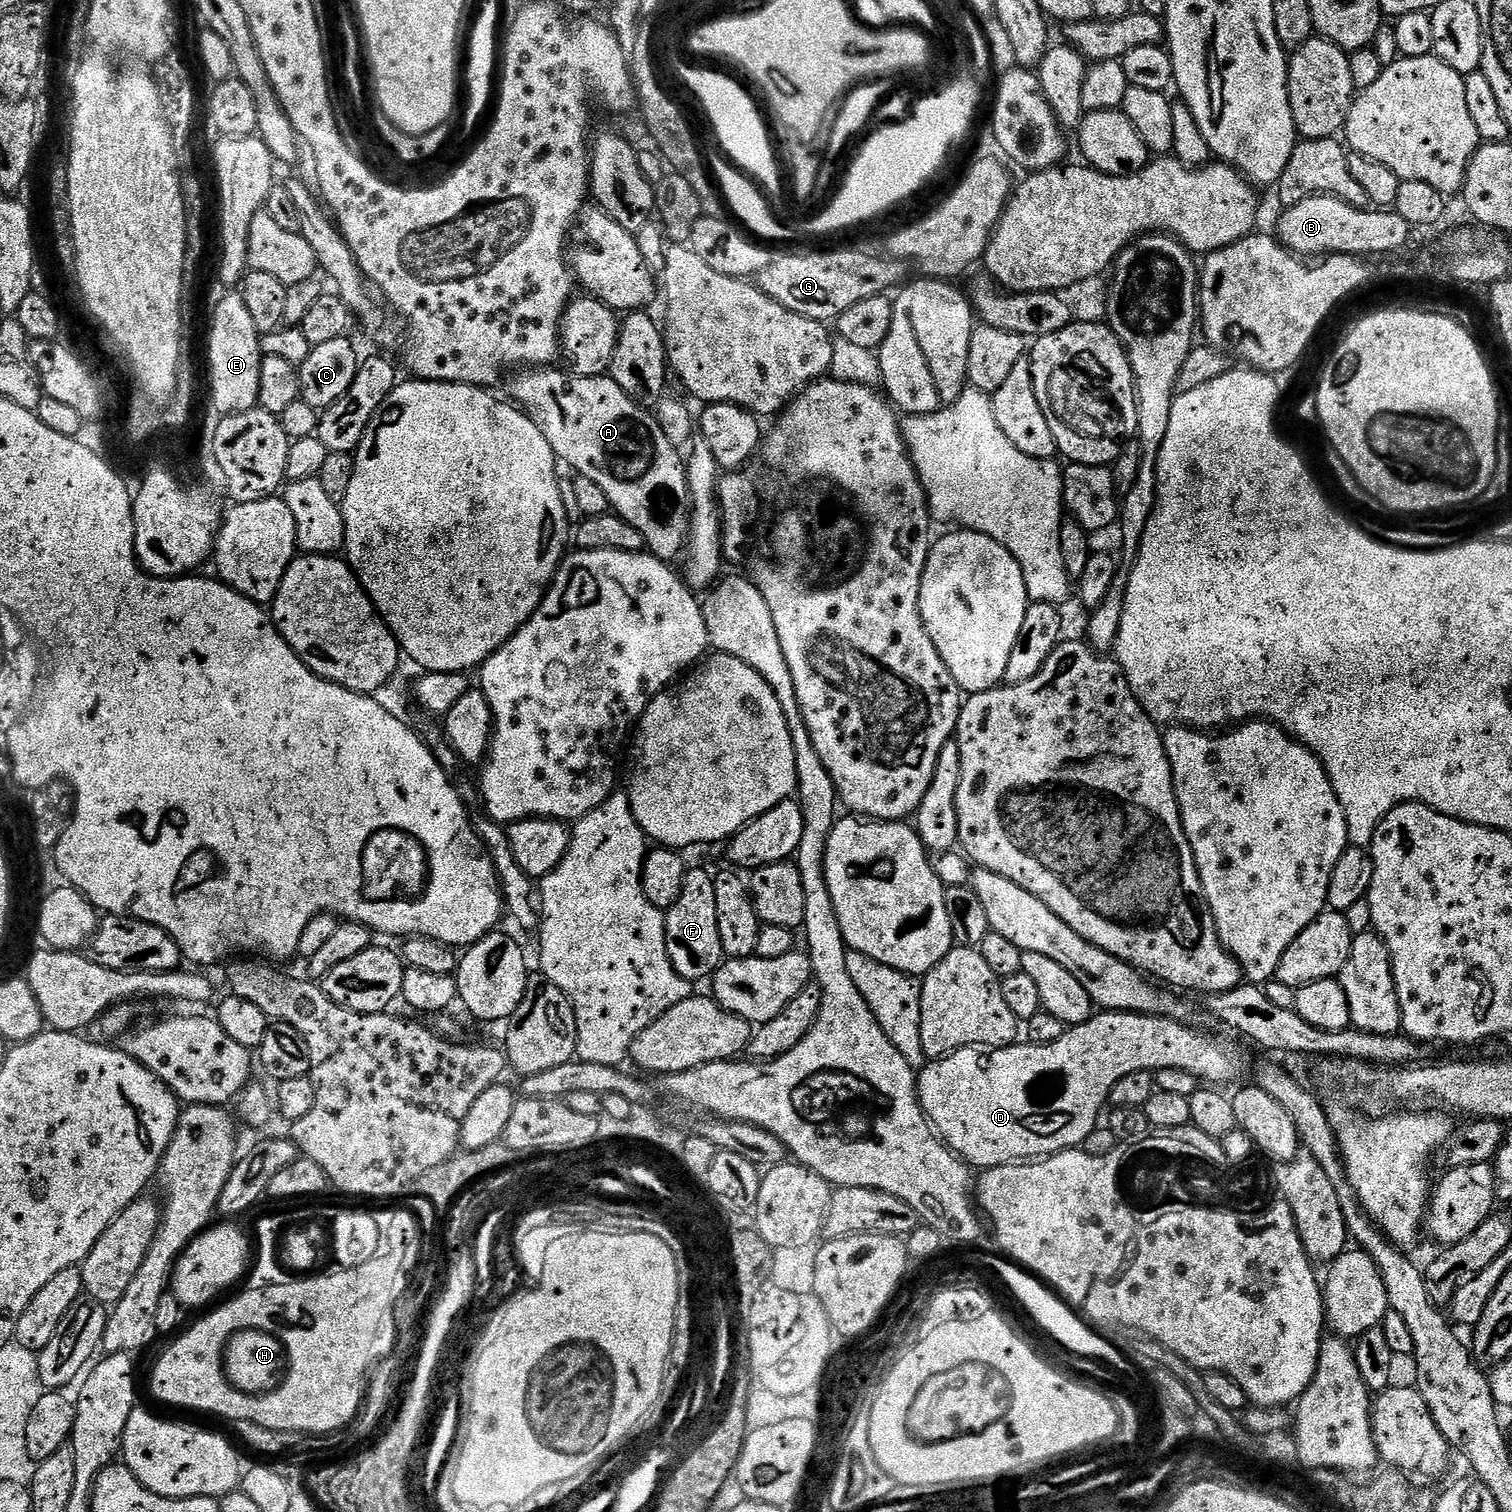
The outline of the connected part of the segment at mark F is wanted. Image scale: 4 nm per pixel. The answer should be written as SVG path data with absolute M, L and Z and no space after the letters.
M689 867L684 874L682 894L678 894L678 902L667 909L664 917L666 950L674 970L683 980L707 981L726 959L722 950L722 937L718 935L718 906L714 902L712 877L711 871Z

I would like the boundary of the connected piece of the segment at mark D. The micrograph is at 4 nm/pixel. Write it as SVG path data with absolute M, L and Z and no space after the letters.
M1101 1011L1094 1014L1086 1022L1073 1024L1058 1038L1058 1042L1049 1044L1034 1044L1031 1042L1017 1042L1009 1044L1006 1048L993 1048L991 1050L981 1050L979 1047L959 1048L956 1052L949 1052L943 1058L933 1059L925 1063L919 1069L916 1082L916 1091L920 1098L920 1109L927 1116L929 1124L932 1125L937 1136L964 1161L965 1164L976 1170L987 1170L997 1168L1003 1164L1015 1164L1027 1161L1029 1158L1043 1158L1051 1156L1054 1152L1067 1152L1070 1148L1080 1148L1084 1139L1098 1127L1096 1120L1105 1111L1108 1104L1110 1090L1114 1090L1114 1082L1119 1082L1121 1078L1126 1078L1126 1074L1134 1074L1134 1070L1143 1072L1158 1073L1164 1068L1184 1069L1194 1074L1197 1081L1216 1082L1212 1080L1236 1080L1244 1072L1244 1056L1232 1044L1227 1044L1224 1040L1219 1040L1216 1036L1207 1036L1204 1032L1199 1032L1196 1028L1191 1028L1191 1023L1183 1020L1171 1020L1169 1016L1144 1016L1140 1012L1106 1012Z

